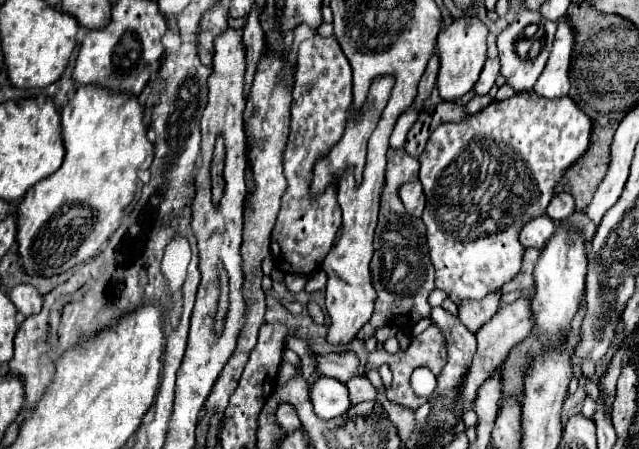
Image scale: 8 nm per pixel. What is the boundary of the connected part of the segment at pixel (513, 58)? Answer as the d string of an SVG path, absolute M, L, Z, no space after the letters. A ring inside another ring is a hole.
M519 10L515 14L517 18L497 36L497 48L499 48L499 60L501 60L501 74L505 76L505 82L515 90L515 92L529 92L535 86L535 80L539 78L539 74L543 72L551 46L553 46L553 36L557 30L555 22L549 22L543 18L543 22L539 22L541 30L543 30L543 46L537 58L527 58L521 60L515 52L515 44L519 40L519 36L523 34L523 28L529 26L527 18L521 16L531 16L529 10Z

